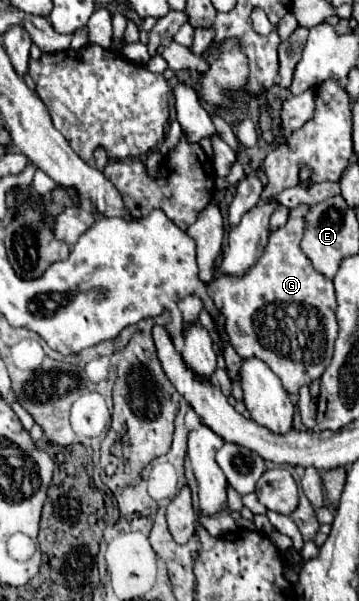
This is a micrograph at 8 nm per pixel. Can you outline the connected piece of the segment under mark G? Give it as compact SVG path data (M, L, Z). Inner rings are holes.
M299 205L297 209L291 209L289 211L289 221L285 227L277 229L275 233L269 235L269 243L261 255L261 259L257 259L257 263L253 267L249 267L249 271L245 271L245 275L219 275L217 279L213 279L209 285L207 285L207 291L209 291L209 297L213 299L217 311L223 315L225 319L225 331L229 335L229 341L231 345L235 347L235 351L239 353L239 357L259 357L261 361L265 361L269 365L269 369L283 381L283 387L287 393L297 393L301 385L309 385L313 379L321 377L323 371L327 369L327 365L331 363L331 357L333 357L333 343L337 339L337 321L335 321L335 307L337 307L337 301L335 301L335 291L333 291L333 283L329 279L325 279L323 275L319 275L313 267L311 267L311 261L303 255L303 251L299 249L299 243L301 243L301 237L303 237L303 215L307 213L307 205Z

